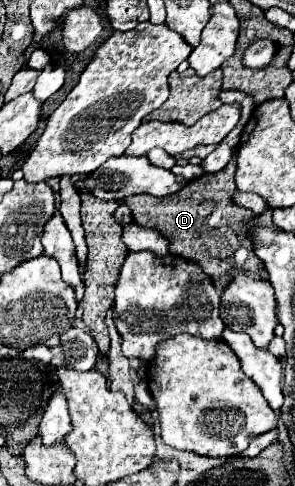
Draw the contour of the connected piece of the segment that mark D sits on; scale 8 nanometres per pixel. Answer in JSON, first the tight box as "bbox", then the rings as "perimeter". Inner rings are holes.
{"bbox":[125,148,279,278],"perimeter":[[[237,148],[233,150],[233,158],[229,160],[229,164],[215,172],[215,174],[203,174],[201,178],[195,178],[195,180],[189,180],[185,184],[185,188],[181,188],[177,194],[169,194],[165,198],[153,198],[151,194],[137,194],[137,196],[129,196],[125,200],[125,204],[131,208],[133,212],[133,222],[135,224],[141,224],[141,226],[149,226],[149,228],[155,228],[159,230],[163,236],[169,238],[171,242],[171,254],[175,256],[181,256],[181,258],[187,258],[187,260],[193,260],[197,262],[205,274],[209,274],[211,278],[217,278],[217,276],[225,276],[225,274],[233,274],[233,272],[263,272],[263,262],[255,256],[253,252],[253,240],[249,238],[249,230],[253,226],[265,226],[265,228],[275,228],[279,230],[275,224],[273,224],[273,216],[271,216],[271,208],[267,206],[263,210],[263,214],[253,214],[253,210],[249,208],[243,208],[239,204],[233,202],[233,194],[237,190],[235,186],[235,170],[237,170]],[[239,248],[245,248],[247,250],[247,264],[243,262],[237,262],[235,260],[235,254]]]}

